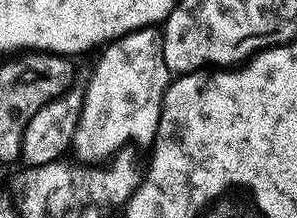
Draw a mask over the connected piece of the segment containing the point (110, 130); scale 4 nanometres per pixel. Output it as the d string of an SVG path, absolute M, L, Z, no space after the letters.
M143 27L139 31L130 31L119 39L112 39L98 55L99 60L87 79L87 91L82 92L83 107L79 110L79 123L75 126L73 138L74 158L87 165L102 164L117 152L124 150L128 144L150 145L155 142L163 98L173 78L173 72L165 65L162 30L155 27Z

